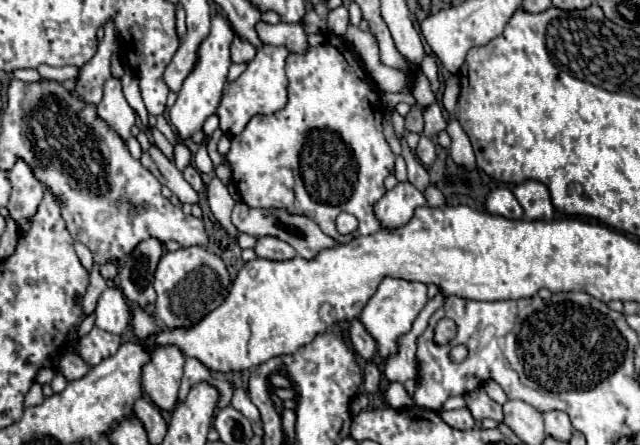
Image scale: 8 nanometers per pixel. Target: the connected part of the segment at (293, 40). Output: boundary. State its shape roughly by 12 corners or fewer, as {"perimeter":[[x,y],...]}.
{"perimeter":[[257,24],[263,44],[287,46],[303,54],[307,36],[301,24]]}

